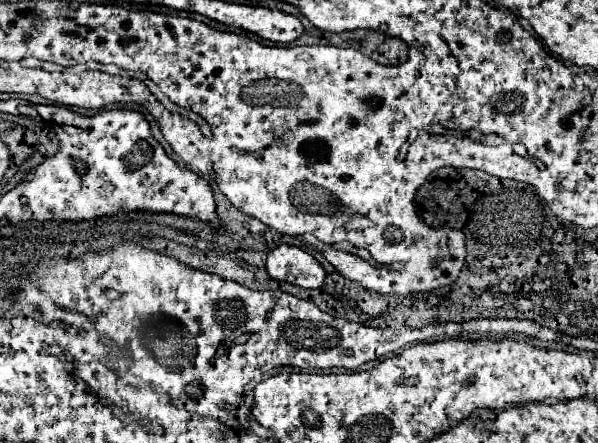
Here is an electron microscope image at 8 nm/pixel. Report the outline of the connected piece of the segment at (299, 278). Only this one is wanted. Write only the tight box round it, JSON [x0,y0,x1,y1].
[267,245,325,289]

